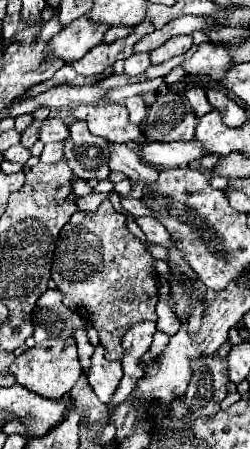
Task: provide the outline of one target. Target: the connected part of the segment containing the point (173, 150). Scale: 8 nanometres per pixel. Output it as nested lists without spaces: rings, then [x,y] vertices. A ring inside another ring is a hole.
[[[197,140],[189,142],[151,142],[141,150],[141,158],[155,168],[177,168],[187,166],[193,160],[207,156],[205,148]]]

